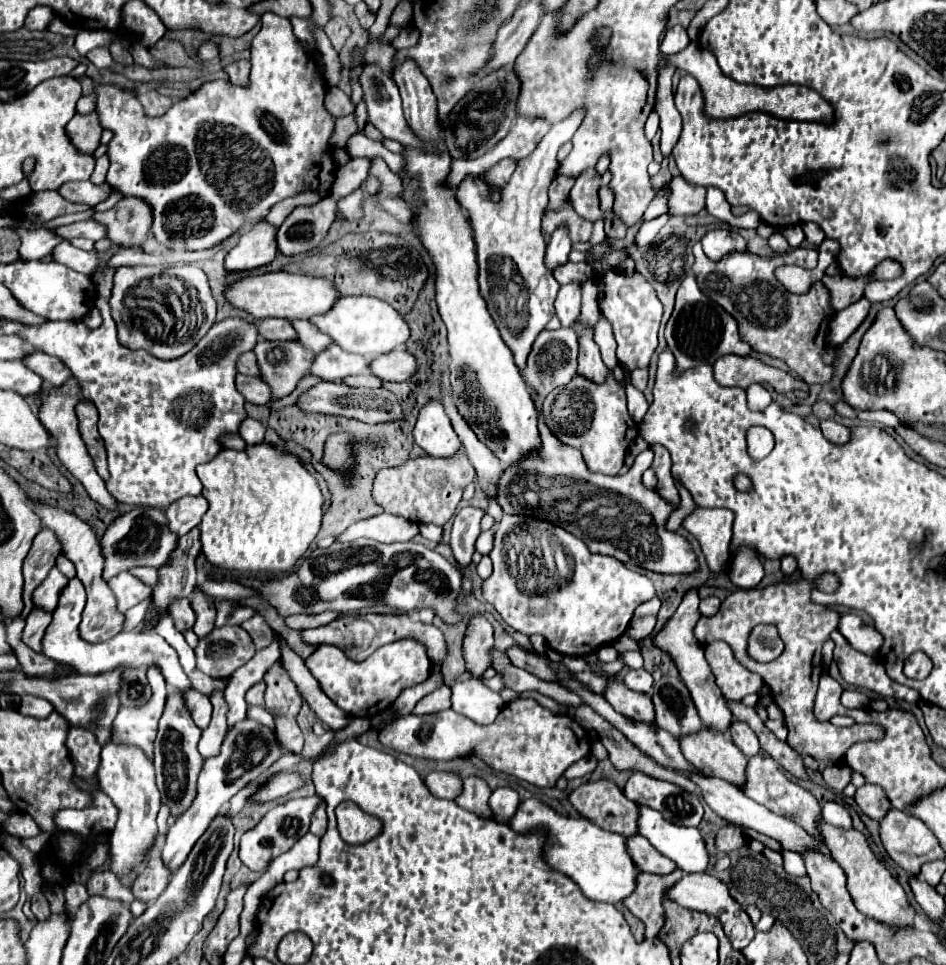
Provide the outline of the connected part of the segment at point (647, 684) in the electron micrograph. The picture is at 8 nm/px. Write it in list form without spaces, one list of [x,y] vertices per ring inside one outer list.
[[[629,669],[629,671],[625,673],[623,681],[625,681],[625,685],[627,685],[629,689],[641,691],[641,693],[649,693],[651,687],[653,687],[653,677],[651,677],[651,673],[645,671],[645,669],[637,669],[637,671],[635,671],[635,669]]]

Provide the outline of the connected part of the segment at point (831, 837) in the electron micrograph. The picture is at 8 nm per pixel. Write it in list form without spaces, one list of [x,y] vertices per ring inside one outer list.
[[[819,819],[819,831],[821,837],[825,841],[825,845],[829,847],[833,859],[841,865],[841,869],[847,875],[847,889],[855,901],[855,905],[859,907],[861,913],[893,925],[893,927],[909,927],[913,925],[913,917],[915,917],[915,909],[909,905],[907,895],[903,891],[903,887],[897,883],[897,879],[889,873],[889,869],[879,861],[879,857],[871,851],[867,837],[857,831],[857,829],[837,829],[837,827],[829,827],[829,823],[825,823],[823,819]]]

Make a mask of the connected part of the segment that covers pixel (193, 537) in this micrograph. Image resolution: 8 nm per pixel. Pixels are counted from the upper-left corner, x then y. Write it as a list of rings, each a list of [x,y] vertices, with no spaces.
[[[199,527],[179,537],[177,549],[171,555],[171,563],[159,569],[161,581],[159,585],[153,587],[153,607],[157,607],[157,615],[165,617],[169,613],[169,603],[185,599],[193,593],[197,583],[195,559],[199,551],[201,551]]]

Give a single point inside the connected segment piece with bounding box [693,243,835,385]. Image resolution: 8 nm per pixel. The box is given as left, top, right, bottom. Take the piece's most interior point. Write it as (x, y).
(783, 325)

